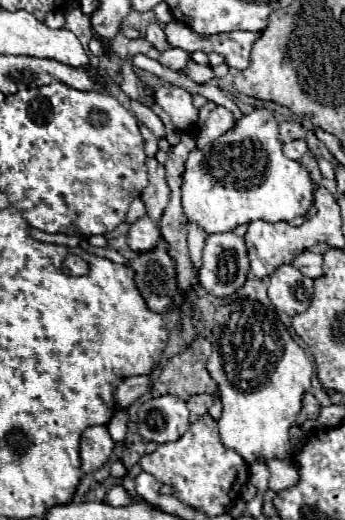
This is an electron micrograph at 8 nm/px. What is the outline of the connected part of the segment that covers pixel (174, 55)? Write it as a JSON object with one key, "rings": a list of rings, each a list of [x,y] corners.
{"rings":[[[169,48],[169,50],[161,52],[161,56],[159,56],[159,62],[174,71],[183,69],[183,66],[187,64],[187,60],[189,60],[189,54],[181,48]]]}

